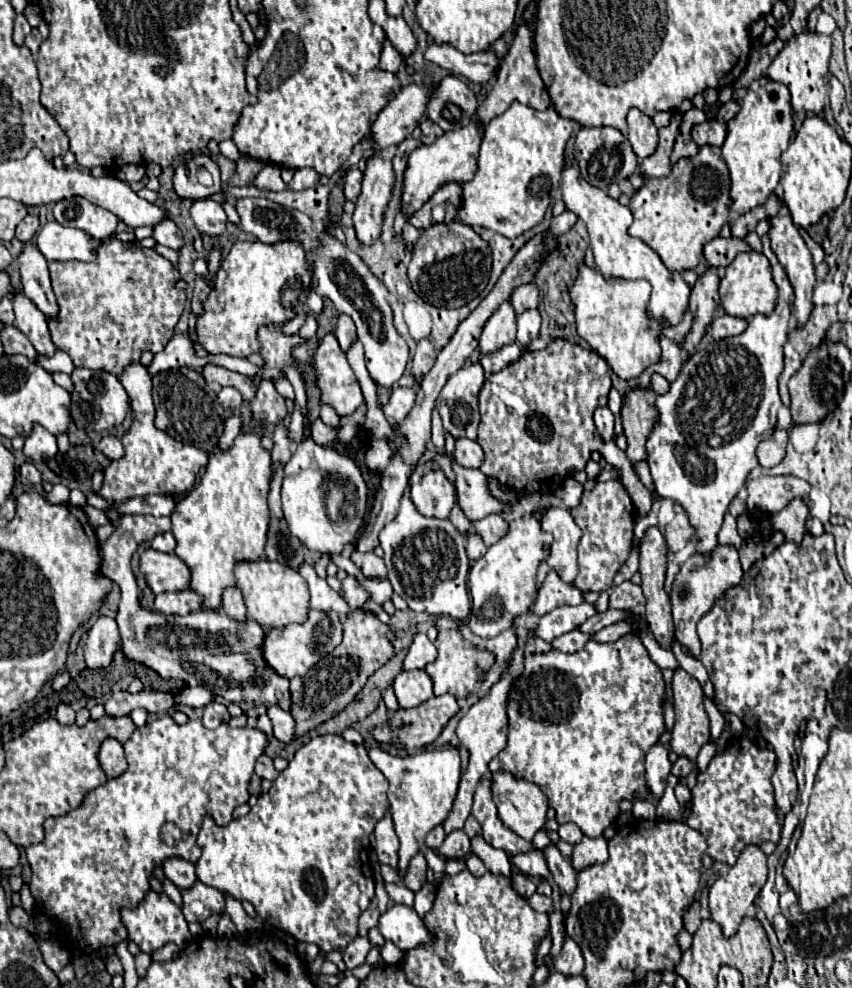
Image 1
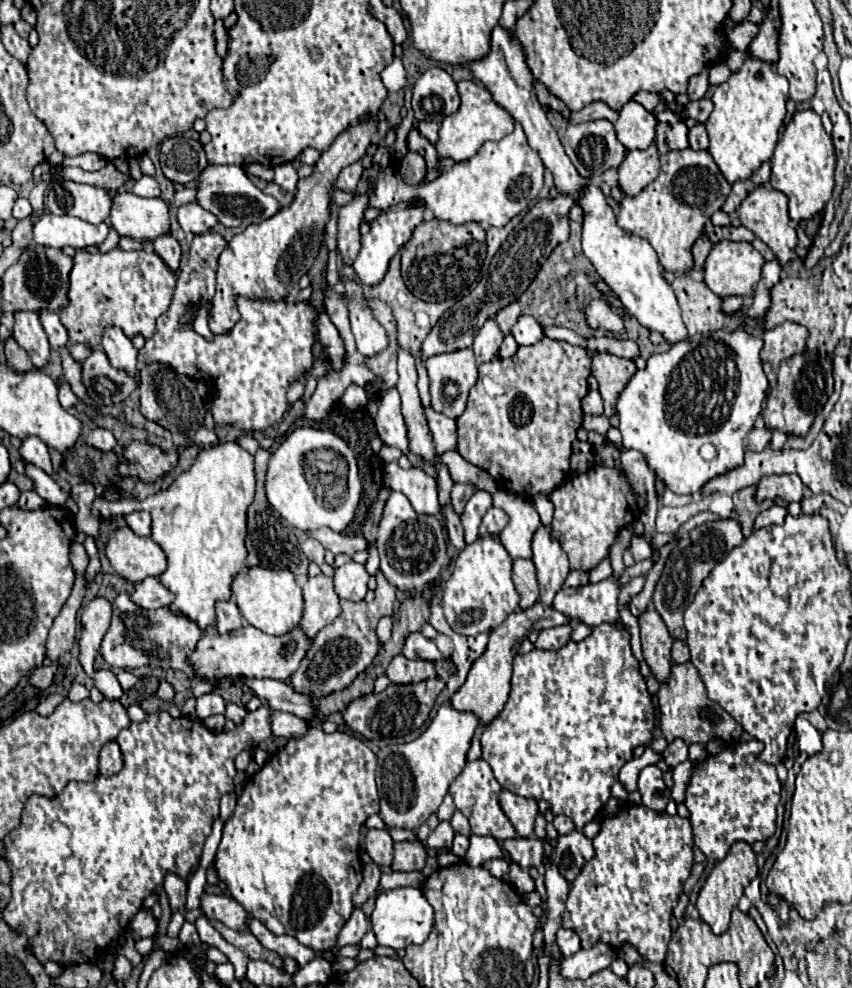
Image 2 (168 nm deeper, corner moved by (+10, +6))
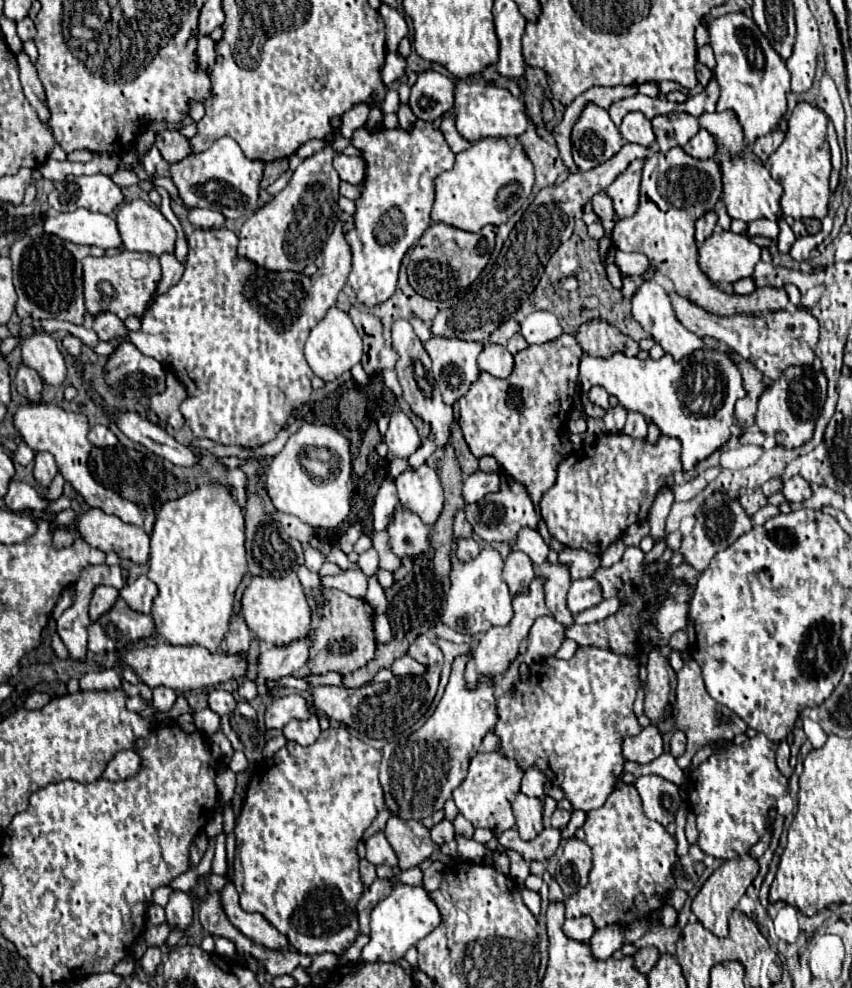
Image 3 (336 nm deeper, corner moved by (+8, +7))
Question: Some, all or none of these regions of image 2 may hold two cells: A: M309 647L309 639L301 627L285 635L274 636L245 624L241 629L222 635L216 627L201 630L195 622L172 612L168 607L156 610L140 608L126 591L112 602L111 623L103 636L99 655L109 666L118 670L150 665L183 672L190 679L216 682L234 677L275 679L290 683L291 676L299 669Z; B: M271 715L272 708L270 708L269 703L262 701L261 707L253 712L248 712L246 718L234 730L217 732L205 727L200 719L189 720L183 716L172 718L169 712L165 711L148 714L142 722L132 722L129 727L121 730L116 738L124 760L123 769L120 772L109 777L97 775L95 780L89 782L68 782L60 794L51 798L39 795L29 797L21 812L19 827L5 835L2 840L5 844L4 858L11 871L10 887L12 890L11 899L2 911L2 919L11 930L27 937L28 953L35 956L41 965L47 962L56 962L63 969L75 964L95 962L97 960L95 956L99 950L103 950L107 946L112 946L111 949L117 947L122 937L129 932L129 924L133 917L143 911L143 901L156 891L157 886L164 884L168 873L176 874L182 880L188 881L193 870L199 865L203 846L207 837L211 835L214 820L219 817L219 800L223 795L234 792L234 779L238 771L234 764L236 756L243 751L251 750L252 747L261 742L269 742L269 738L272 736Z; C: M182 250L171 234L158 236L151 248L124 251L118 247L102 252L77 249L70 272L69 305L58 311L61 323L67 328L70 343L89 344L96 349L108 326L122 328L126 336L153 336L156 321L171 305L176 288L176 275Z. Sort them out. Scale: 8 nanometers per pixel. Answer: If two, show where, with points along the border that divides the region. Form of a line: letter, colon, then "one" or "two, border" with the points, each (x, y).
A: two, border (204, 631), (187, 658), (194, 677)
B: one
C: two, border (151, 247), (161, 260), (173, 272)

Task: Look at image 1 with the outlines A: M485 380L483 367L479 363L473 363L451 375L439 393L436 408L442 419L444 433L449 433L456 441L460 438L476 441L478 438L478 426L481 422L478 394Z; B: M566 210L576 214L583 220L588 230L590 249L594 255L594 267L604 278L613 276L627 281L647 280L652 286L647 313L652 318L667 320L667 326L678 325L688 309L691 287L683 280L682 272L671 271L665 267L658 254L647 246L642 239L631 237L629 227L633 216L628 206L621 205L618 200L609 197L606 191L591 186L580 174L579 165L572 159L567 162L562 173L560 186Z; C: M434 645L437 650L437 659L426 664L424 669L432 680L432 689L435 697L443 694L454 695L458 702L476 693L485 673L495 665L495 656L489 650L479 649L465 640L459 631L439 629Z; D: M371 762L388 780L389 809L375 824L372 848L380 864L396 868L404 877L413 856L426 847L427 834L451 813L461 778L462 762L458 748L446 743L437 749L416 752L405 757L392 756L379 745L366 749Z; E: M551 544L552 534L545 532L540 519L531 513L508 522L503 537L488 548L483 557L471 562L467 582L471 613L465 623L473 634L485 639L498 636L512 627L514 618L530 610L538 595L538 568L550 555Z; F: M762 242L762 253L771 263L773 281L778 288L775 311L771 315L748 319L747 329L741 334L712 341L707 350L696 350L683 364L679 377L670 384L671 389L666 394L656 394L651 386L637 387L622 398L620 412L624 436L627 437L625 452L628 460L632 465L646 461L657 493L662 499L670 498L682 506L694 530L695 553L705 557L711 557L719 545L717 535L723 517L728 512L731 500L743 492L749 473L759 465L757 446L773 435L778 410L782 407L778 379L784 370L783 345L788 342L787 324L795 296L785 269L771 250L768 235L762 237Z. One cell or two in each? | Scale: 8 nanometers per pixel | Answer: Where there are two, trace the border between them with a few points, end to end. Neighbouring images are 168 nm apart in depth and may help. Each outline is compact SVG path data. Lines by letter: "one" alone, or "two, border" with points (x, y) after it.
A: one
B: one
C: one
D: two, border (388, 811), (390, 812), (394, 831), (399, 840), (397, 868)
E: one
F: two, border (658, 395), (655, 398), (655, 423), (647, 435), (645, 444), (647, 460)

